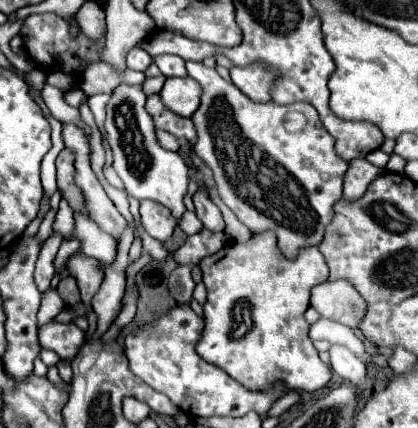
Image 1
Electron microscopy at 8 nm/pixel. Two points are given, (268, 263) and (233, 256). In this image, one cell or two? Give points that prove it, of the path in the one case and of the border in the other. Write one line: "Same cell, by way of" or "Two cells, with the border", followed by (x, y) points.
Same cell, by way of (250, 254)

